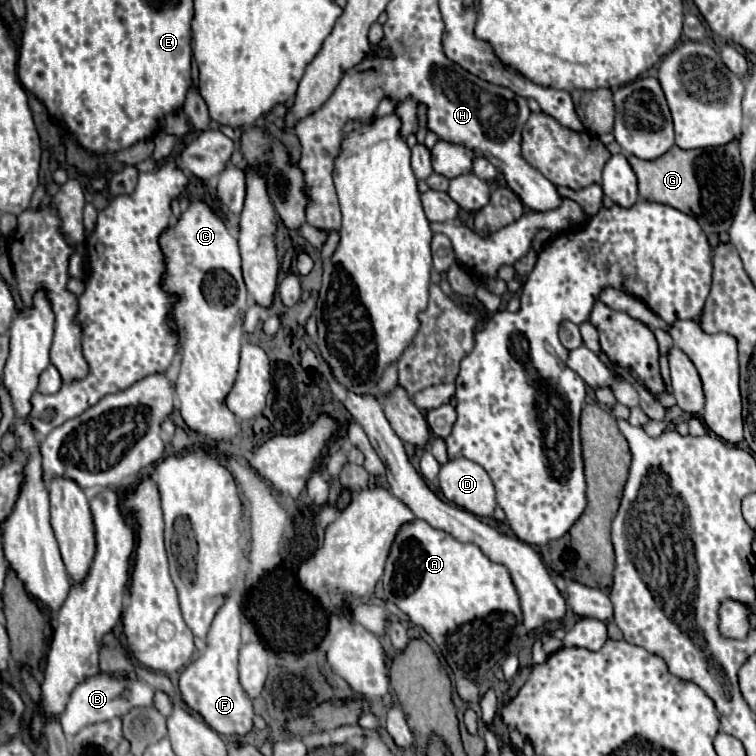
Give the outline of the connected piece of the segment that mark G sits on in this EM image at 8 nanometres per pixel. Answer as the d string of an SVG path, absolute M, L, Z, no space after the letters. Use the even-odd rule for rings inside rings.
M738 139L724 145L722 149L710 147L684 151L674 145L668 153L652 161L628 155L628 163L638 177L640 199L670 205L686 215L694 215L706 235L724 233L730 229L742 189L742 163Z

